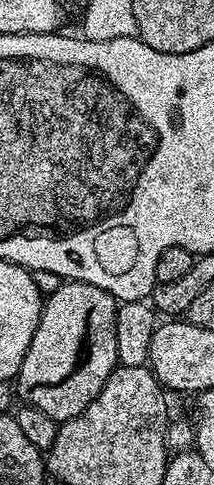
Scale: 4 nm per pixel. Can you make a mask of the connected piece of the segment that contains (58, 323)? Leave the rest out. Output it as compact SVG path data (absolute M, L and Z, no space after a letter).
M64 281L58 292L46 295L37 332L17 375L18 401L41 408L60 424L85 412L119 365L116 309L117 300L109 292L84 282Z

